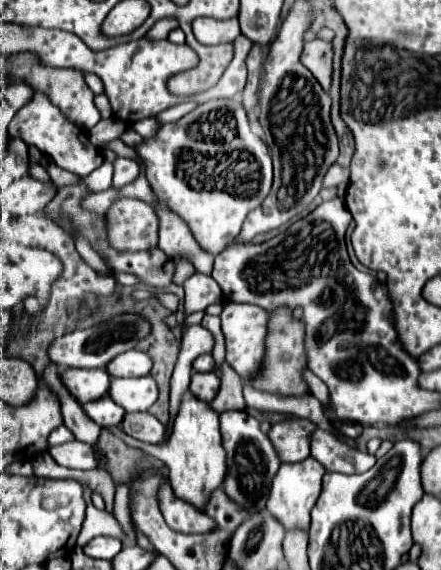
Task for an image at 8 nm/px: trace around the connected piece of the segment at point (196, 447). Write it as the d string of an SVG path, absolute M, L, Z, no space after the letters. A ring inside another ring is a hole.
M191 393L183 395L181 399L169 441L161 445L139 443L137 447L161 459L169 469L167 475L171 479L171 487L175 495L187 499L189 503L195 503L201 509L203 509L203 499L207 499L207 491L213 491L223 483L223 475L227 467L225 467L225 453L219 435L219 413L207 401L201 401Z

